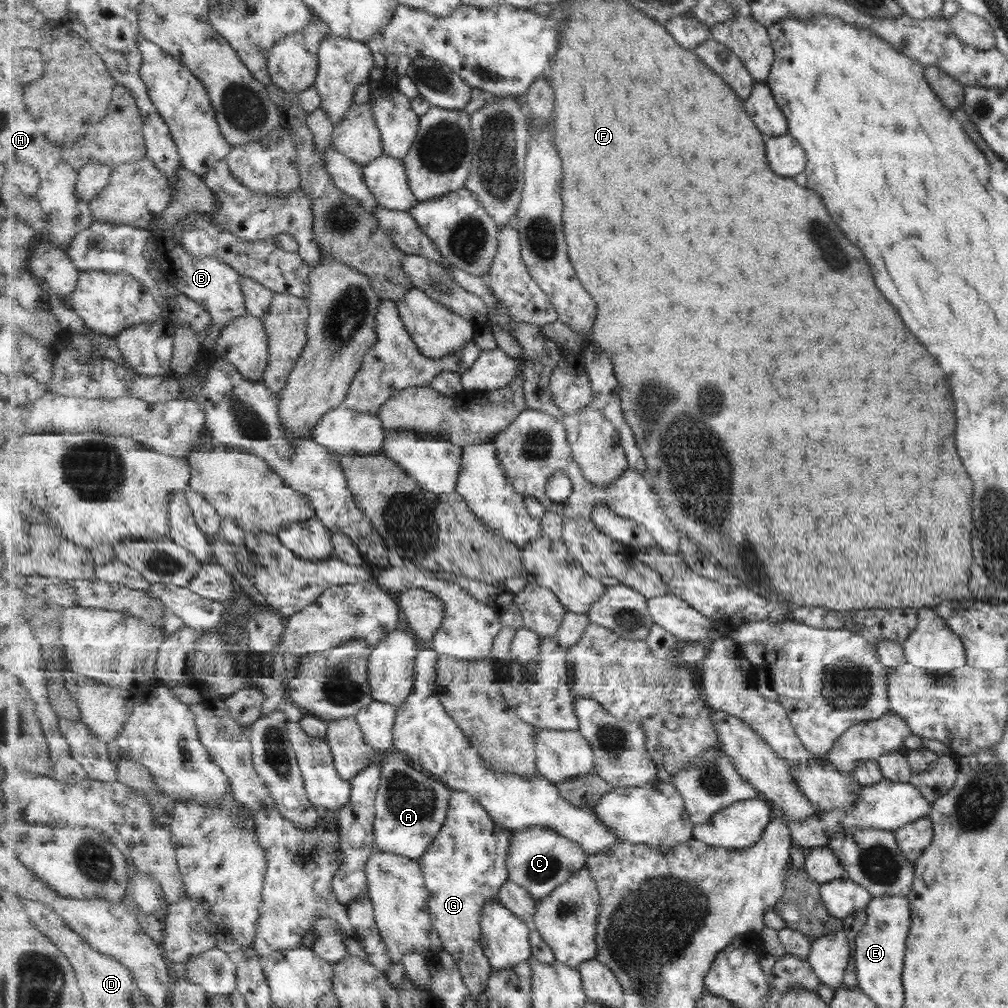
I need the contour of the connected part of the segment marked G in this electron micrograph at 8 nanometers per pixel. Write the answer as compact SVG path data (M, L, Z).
M455 790L441 832L419 859L428 886L432 923L444 948L456 959L472 994L486 992L493 970L484 950L480 920L484 907L498 899L500 888L508 881L507 860L512 834L513 831L495 821L479 799L468 792Z

